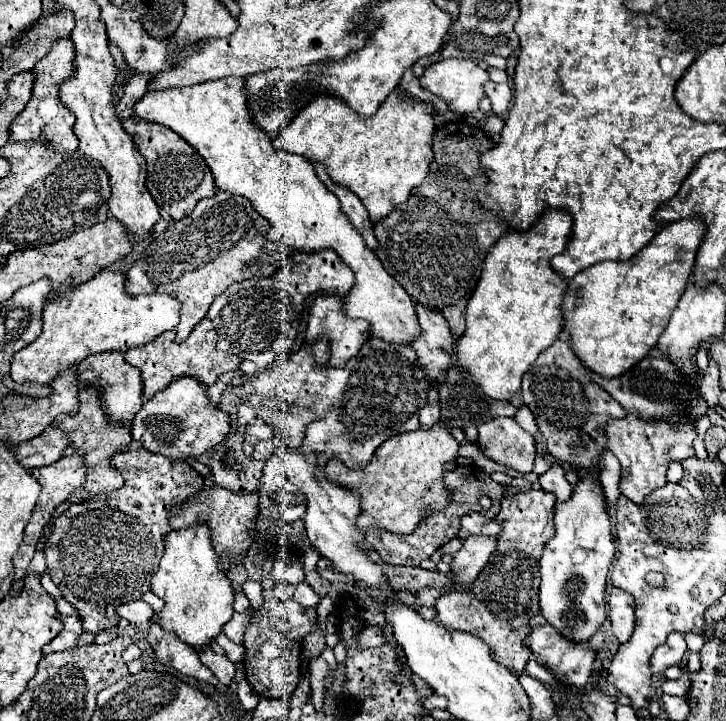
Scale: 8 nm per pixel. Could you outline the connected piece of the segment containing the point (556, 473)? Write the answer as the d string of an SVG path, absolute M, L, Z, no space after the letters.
M553 464L543 476L539 476L541 488L555 494L557 502L565 502L573 494L573 486L565 480L565 470L561 464Z

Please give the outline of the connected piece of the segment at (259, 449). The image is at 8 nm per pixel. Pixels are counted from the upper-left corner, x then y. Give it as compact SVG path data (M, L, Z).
M257 440L257 444L255 444L255 450L253 450L253 454L251 454L251 458L253 460L267 460L273 452L277 452L277 448L275 448L275 442L271 442L269 446L269 440Z

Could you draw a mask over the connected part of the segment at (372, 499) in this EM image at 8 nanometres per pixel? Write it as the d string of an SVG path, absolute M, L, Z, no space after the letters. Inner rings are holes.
M439 424L433 426L433 430L415 430L407 434L397 434L391 440L385 440L373 454L371 464L365 470L350 470L339 460L329 460L325 466L327 480L335 484L343 484L345 488L353 488L353 492L361 498L363 512L359 514L357 528L361 532L367 532L369 528L381 528L393 534L411 534L413 528L417 528L433 510L443 510L449 504L449 492L443 486L443 464L457 458L459 442Z

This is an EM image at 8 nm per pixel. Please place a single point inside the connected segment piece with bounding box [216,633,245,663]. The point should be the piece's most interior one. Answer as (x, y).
(235, 652)

